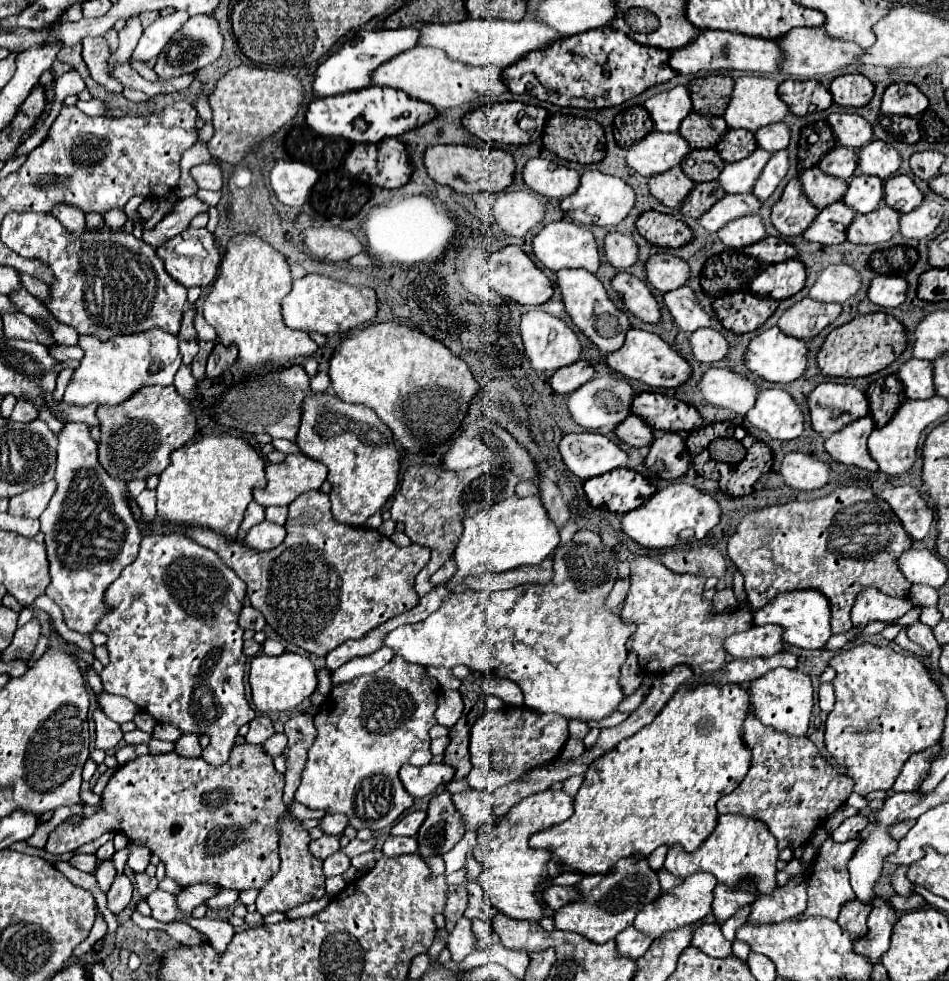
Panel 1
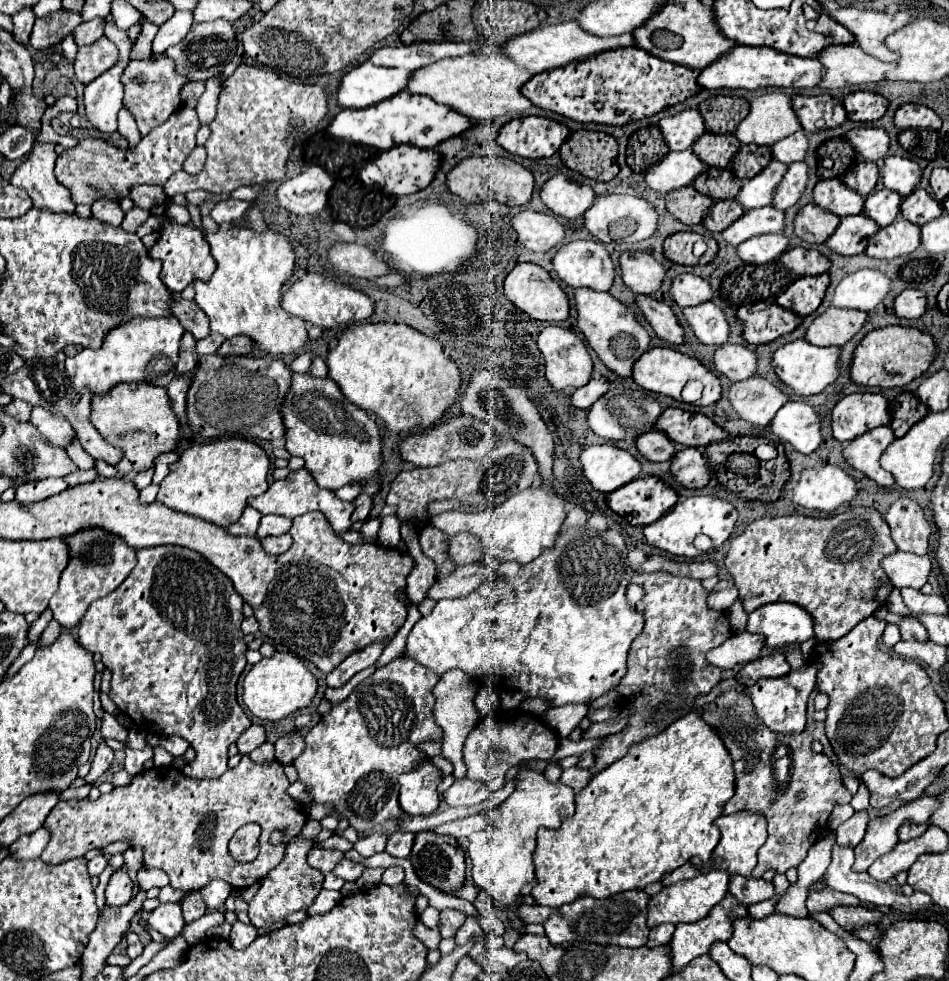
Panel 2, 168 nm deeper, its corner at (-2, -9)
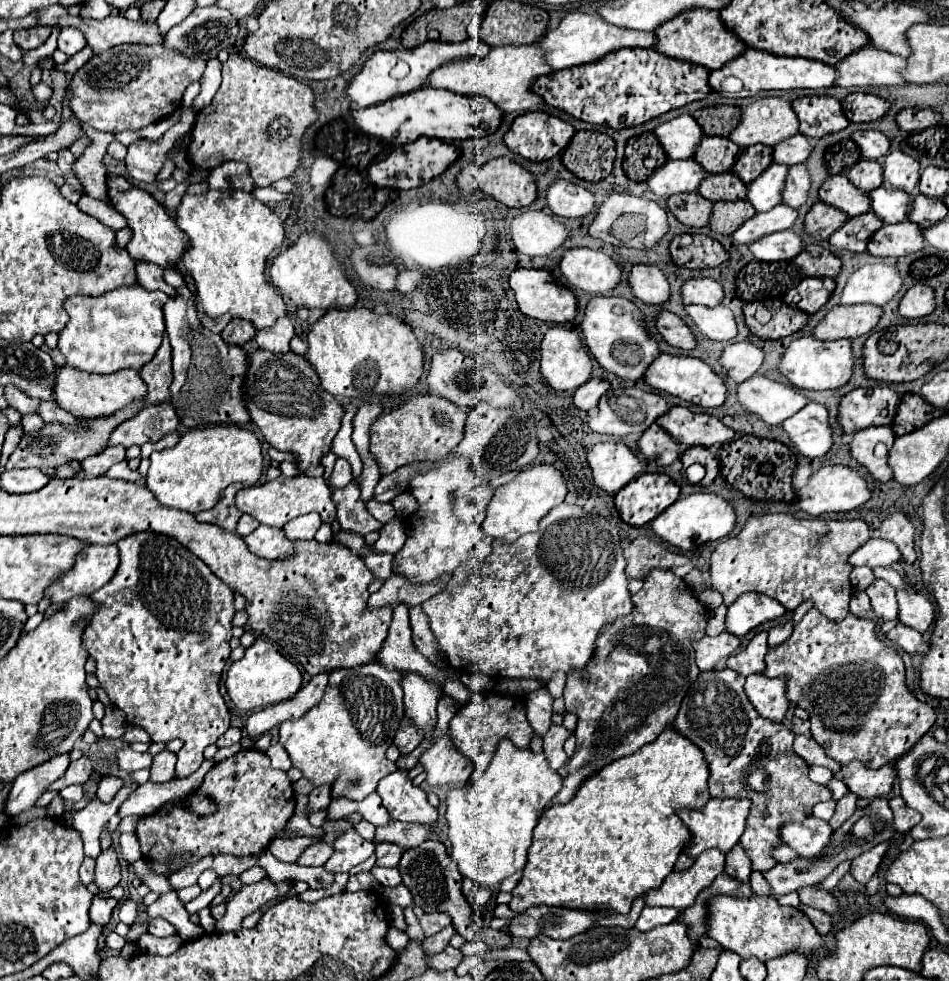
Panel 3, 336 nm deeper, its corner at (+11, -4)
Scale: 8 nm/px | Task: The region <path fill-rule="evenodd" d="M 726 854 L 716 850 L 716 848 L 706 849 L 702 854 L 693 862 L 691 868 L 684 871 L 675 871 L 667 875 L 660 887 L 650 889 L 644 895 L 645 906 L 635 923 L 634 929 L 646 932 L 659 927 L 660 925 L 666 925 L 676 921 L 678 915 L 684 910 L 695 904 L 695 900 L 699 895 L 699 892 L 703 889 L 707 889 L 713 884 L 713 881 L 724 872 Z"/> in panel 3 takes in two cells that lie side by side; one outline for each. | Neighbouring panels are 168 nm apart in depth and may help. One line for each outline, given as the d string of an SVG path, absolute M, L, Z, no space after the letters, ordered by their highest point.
M716 848L706 849L693 862L691 868L667 875L660 887L644 895L648 907L671 907L683 911L695 904L699 892L707 889L724 872L726 854Z
M645 905L635 923L634 929L646 932L659 927L660 925L666 925L676 921L681 911L675 910L675 908L667 907L648 907Z

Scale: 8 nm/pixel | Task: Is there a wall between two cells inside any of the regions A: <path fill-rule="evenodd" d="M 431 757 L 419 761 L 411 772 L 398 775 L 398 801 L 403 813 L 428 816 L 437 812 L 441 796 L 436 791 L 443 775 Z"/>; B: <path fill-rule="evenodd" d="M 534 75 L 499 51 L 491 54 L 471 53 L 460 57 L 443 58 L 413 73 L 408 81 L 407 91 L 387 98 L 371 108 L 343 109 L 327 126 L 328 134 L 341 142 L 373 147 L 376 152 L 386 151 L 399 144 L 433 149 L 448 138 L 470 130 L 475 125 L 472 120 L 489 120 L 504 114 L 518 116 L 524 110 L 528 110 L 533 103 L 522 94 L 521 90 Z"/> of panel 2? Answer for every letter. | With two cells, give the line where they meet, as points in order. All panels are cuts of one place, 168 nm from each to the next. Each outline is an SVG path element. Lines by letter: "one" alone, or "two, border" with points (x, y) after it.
A: one
B: two, border (406, 91), (428, 95), (435, 101), (449, 105), (463, 113), (471, 120)

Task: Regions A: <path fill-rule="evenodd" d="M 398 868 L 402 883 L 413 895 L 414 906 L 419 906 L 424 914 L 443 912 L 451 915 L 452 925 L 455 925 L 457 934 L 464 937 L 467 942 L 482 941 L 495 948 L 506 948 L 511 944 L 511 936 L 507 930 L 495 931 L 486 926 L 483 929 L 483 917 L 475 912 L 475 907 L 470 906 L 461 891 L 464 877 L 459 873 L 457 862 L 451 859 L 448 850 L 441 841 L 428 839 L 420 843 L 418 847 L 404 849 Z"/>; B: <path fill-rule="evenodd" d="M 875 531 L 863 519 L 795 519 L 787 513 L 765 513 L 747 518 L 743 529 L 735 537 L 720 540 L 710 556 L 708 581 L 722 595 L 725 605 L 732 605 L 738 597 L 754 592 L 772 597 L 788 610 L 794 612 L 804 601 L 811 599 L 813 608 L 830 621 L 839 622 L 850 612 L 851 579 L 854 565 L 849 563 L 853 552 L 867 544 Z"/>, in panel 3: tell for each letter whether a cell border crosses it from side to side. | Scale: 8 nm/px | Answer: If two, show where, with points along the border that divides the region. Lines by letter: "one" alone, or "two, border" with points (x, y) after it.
A: one
B: one

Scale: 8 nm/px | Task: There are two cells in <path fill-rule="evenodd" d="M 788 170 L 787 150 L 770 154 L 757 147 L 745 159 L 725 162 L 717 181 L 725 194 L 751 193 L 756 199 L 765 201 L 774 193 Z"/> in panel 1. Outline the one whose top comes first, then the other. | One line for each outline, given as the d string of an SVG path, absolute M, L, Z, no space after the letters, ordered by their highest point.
M757 147L745 159L732 163L725 162L717 179L725 194L751 193L770 156L770 152Z
M781 149L772 153L769 162L766 162L765 168L762 168L751 194L756 199L765 201L774 193L788 170L789 155L787 150Z

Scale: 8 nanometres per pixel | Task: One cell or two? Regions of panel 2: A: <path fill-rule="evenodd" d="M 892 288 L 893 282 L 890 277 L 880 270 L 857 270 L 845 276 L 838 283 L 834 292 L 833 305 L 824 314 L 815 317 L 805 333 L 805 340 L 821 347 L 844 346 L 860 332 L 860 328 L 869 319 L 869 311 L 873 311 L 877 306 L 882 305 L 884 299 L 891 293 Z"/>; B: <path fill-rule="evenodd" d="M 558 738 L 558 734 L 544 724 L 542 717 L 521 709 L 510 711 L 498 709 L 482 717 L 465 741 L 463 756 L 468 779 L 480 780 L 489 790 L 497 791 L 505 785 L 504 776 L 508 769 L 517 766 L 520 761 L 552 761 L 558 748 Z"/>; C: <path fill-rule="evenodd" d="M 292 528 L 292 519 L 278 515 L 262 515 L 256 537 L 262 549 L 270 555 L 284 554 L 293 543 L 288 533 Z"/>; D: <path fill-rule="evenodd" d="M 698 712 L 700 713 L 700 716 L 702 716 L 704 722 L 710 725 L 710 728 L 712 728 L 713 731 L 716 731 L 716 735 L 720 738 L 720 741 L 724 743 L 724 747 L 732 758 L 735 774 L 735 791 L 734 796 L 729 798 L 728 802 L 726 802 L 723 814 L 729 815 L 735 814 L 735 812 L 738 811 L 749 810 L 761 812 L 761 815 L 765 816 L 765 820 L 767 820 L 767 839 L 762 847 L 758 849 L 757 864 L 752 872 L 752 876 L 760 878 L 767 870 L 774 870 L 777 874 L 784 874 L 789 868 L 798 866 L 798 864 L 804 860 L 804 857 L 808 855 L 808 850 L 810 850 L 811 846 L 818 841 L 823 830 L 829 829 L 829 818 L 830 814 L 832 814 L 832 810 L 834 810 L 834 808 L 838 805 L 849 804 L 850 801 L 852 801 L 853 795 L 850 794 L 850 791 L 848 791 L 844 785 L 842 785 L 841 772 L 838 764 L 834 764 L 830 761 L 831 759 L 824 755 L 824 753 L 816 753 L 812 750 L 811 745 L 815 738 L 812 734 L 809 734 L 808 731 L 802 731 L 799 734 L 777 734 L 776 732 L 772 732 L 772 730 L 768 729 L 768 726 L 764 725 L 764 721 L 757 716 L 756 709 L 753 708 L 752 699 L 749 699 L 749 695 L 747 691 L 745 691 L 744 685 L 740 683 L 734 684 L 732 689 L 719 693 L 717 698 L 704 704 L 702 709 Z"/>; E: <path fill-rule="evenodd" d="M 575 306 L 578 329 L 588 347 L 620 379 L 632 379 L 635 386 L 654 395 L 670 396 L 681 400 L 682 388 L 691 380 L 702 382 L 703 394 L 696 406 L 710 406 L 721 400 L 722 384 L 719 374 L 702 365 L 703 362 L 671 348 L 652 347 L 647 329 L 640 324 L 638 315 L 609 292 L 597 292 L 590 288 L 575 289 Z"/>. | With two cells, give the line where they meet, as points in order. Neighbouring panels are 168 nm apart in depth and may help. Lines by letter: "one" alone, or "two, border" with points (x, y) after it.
A: two, border (832, 305), (842, 308), (862, 309), (868, 313)
B: one
C: two, border (287, 533), (267, 535), (260, 539)
D: one
E: two, border (653, 347), (645, 351), (634, 362), (631, 378)

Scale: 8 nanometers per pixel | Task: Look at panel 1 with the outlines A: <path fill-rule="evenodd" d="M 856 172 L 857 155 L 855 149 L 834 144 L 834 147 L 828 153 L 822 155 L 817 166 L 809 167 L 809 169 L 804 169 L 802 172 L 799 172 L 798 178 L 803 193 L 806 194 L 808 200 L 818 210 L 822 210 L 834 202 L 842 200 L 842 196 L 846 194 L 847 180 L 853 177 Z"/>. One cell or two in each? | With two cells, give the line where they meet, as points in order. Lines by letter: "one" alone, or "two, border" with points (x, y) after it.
A: two, border (817, 165), (824, 172), (846, 180)

